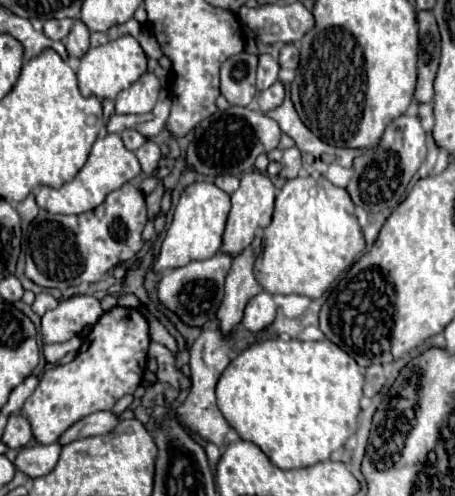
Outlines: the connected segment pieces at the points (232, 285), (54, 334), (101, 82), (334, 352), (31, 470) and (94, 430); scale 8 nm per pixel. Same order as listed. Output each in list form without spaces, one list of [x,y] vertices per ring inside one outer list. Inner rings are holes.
[[[258,235],[252,245],[248,245],[238,257],[232,261],[232,269],[226,277],[226,293],[224,301],[218,309],[218,319],[220,319],[220,329],[224,333],[230,333],[242,319],[246,303],[260,293],[260,285],[252,273],[254,261],[262,251],[262,237]]]
[[[74,295],[66,301],[60,301],[56,309],[42,315],[42,341],[44,343],[62,343],[82,333],[84,327],[92,327],[104,309],[100,301],[92,295]]]
[[[124,35],[116,41],[110,41],[106,45],[90,49],[82,59],[78,67],[78,85],[80,93],[84,97],[98,97],[98,99],[114,99],[120,91],[128,89],[132,83],[136,83],[146,73],[146,55],[140,47],[140,43],[132,35]]]
[[[266,339],[250,345],[224,369],[216,385],[216,399],[218,409],[240,439],[258,445],[280,469],[302,469],[324,461],[340,461],[340,447],[358,427],[362,385],[362,369],[346,351],[328,339]]]
[[[52,443],[52,445],[28,445],[24,447],[16,459],[14,459],[14,467],[28,475],[30,479],[38,479],[38,477],[44,477],[48,475],[58,457],[60,457],[60,449],[62,445],[60,443]]]
[[[98,411],[92,413],[84,419],[80,419],[78,423],[74,423],[62,437],[60,443],[68,445],[76,439],[84,439],[84,437],[94,437],[94,435],[106,435],[110,433],[114,427],[118,425],[118,417],[112,411]]]

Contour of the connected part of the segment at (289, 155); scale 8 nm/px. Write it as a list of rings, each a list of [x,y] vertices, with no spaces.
[[[296,147],[286,149],[284,155],[282,155],[280,165],[282,165],[280,177],[284,177],[284,179],[294,179],[294,177],[298,177],[300,167],[302,167],[302,165],[300,165],[300,151],[298,151]]]

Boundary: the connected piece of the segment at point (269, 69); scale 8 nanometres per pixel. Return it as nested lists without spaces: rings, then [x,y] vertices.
[[[264,53],[258,57],[258,81],[256,81],[258,91],[268,89],[278,79],[278,69],[280,69],[278,61],[272,59],[270,55]]]

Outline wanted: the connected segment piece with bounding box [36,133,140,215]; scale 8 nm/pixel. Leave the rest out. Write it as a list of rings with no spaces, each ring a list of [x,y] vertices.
[[[108,133],[96,139],[92,145],[92,151],[88,155],[88,161],[84,167],[78,171],[78,175],[70,181],[64,183],[60,189],[54,187],[40,187],[36,191],[36,203],[46,209],[48,213],[60,213],[60,215],[78,215],[96,209],[98,205],[104,203],[106,195],[114,189],[120,189],[124,183],[140,175],[140,163],[132,151],[128,151],[116,133]]]

